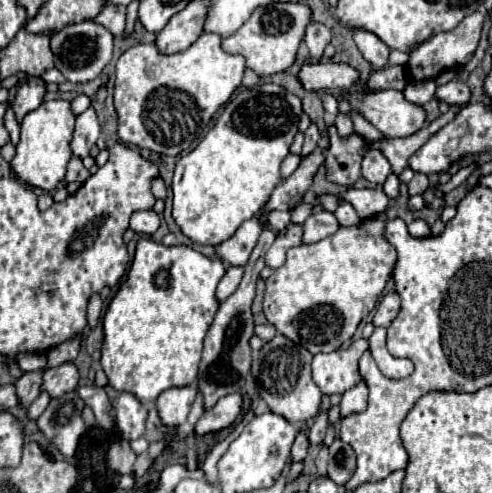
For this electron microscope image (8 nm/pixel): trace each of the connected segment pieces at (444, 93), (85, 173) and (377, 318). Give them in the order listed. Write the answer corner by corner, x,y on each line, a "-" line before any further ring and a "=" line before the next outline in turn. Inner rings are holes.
451,80
445,86
437,88
437,98
445,100
449,106
453,104
467,104
471,98
471,90
463,80
=
73,156
71,158
71,162
69,162
69,166
67,166
67,176
65,176
65,182
85,182
89,178
89,170
83,166
83,162
81,162
81,158
77,158
77,156
=
397,292
385,294
383,300
381,300
379,306
377,306
375,316
373,316
373,326
383,326
383,328
387,328
387,326
395,320
395,316
399,314
399,306
401,306
401,302
399,302

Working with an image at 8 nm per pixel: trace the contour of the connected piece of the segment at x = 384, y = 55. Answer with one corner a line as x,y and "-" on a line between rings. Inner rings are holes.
353,28
351,30
353,34
353,40
357,44
357,48
361,50
363,58
375,66
375,68
383,68
387,66
387,58
389,58
389,46
385,42
381,42
375,34
367,32
367,30
361,30
361,28

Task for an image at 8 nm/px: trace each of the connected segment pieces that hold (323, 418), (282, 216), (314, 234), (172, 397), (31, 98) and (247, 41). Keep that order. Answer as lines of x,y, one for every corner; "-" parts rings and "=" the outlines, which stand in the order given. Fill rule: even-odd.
321,412
315,418
313,426
309,428
309,442
311,444
321,444
323,438
325,438
325,430
327,430
327,412
=
271,210
271,212
267,214
267,222
265,222
263,226
265,226
265,228
269,228
269,230
273,230
273,232
281,232
281,230
287,226
289,218
291,218
291,212
=
321,210
321,212
313,212
307,220
305,220
305,234
303,234
303,244
315,244
331,234
335,234
339,230
339,222
337,218
327,212
327,210
=
183,386
183,388
169,388
157,398
157,412
165,426
177,426
187,420
187,414
193,406
193,400
197,396
195,386
=
33,78
19,82
19,92
17,92
17,98
13,102
15,120
21,122
27,112
35,110
43,102
43,96
45,96
45,82
33,80
=
279,2
271,6
257,8
251,18
231,36
223,40
223,50
227,54
241,54
257,76
271,76
277,72
285,72
293,66
299,44
305,36
305,28
311,24
313,12
307,4
301,2

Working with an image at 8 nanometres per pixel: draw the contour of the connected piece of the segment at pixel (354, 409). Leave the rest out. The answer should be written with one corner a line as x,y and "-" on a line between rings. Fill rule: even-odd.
359,382
355,388
351,388
343,394
341,404
339,404
341,418
351,416
351,414
359,414
365,410
365,406
367,406
367,386
365,386
365,382

